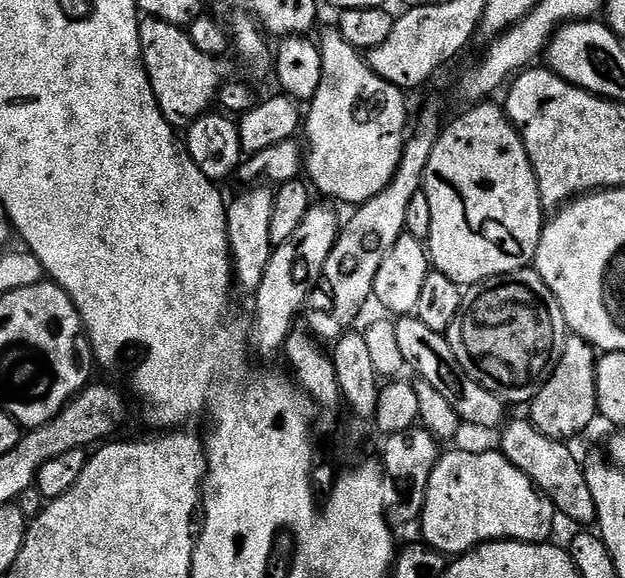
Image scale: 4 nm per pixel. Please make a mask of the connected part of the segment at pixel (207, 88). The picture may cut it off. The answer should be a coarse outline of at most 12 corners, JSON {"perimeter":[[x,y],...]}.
{"perimeter":[[146,16],[142,61],[164,118],[185,130],[224,81],[186,28]]}

